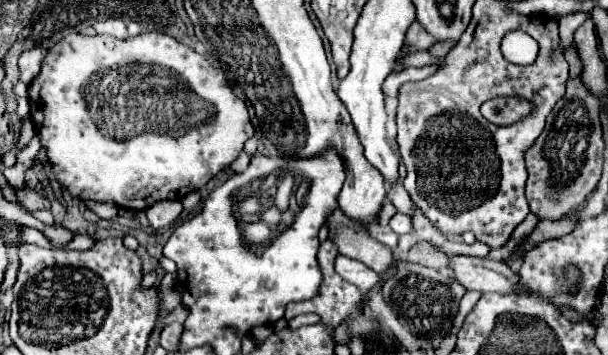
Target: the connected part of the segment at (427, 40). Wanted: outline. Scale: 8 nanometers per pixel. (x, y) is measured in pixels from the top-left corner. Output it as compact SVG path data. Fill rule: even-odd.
M414 21L406 33L406 45L408 45L408 51L410 53L416 53L416 51L428 51L434 43L438 43L430 33L424 33L424 27Z

